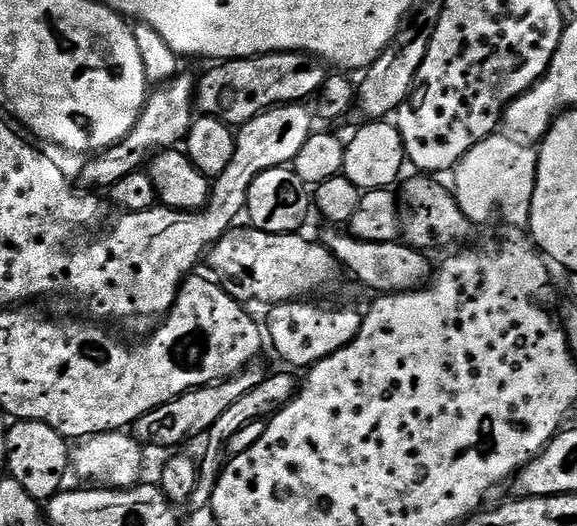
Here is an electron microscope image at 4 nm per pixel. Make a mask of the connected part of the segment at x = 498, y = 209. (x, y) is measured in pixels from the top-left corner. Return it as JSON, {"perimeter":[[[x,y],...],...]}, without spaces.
{"perimeter":[[[506,133],[489,135],[461,159],[452,172],[452,190],[462,212],[478,225],[498,214],[510,227],[529,228],[532,193],[536,185],[538,152]]]}

